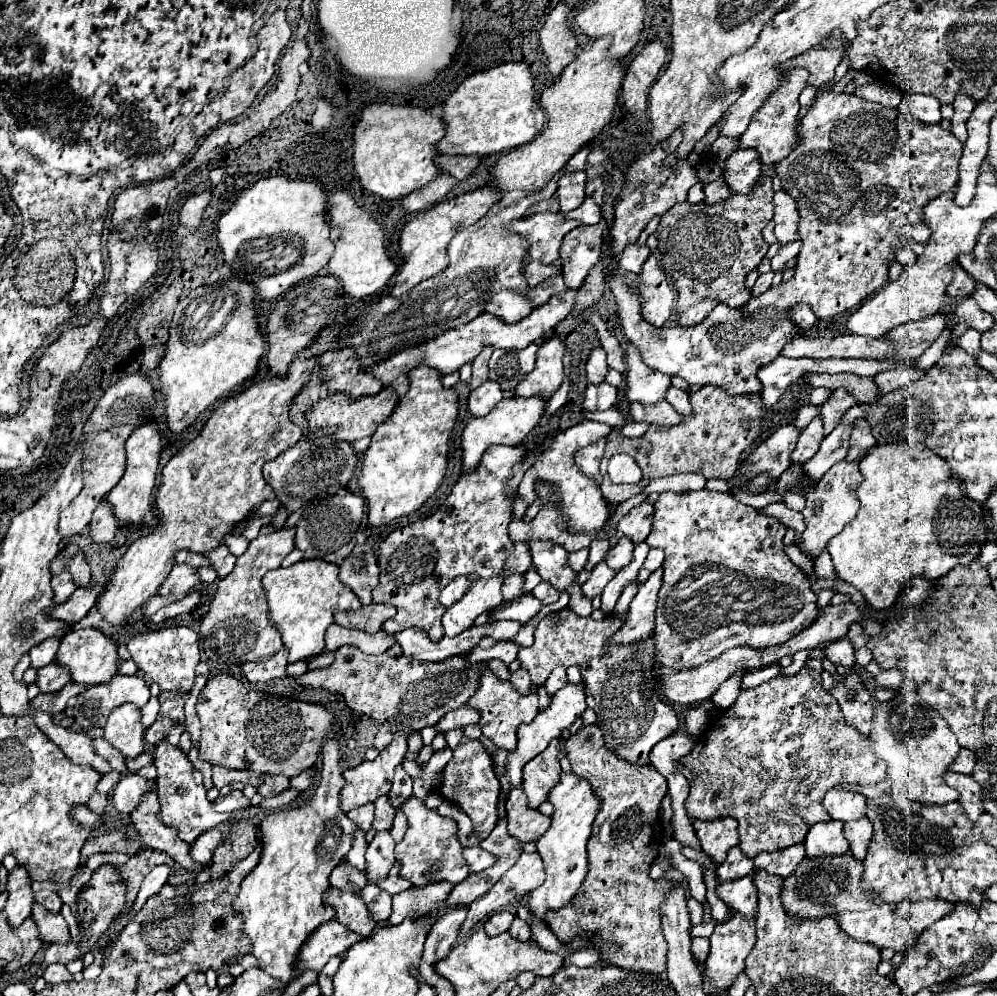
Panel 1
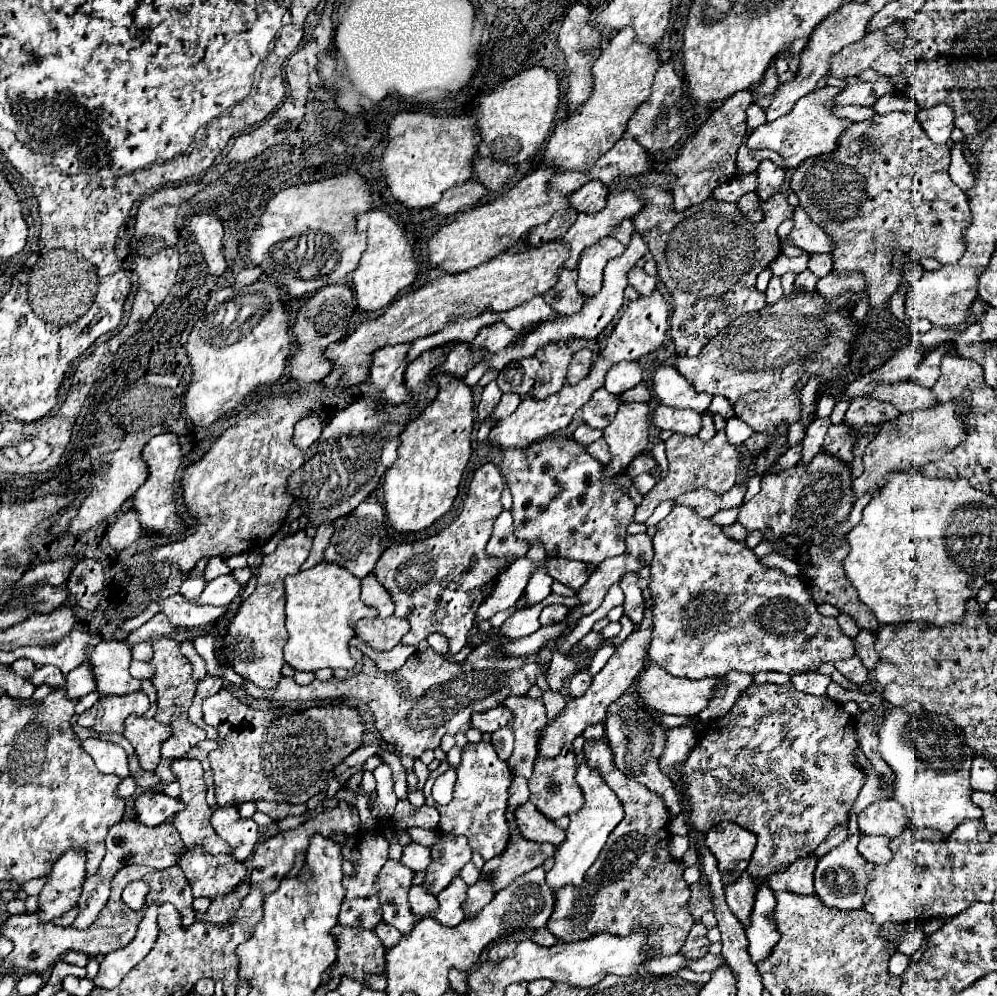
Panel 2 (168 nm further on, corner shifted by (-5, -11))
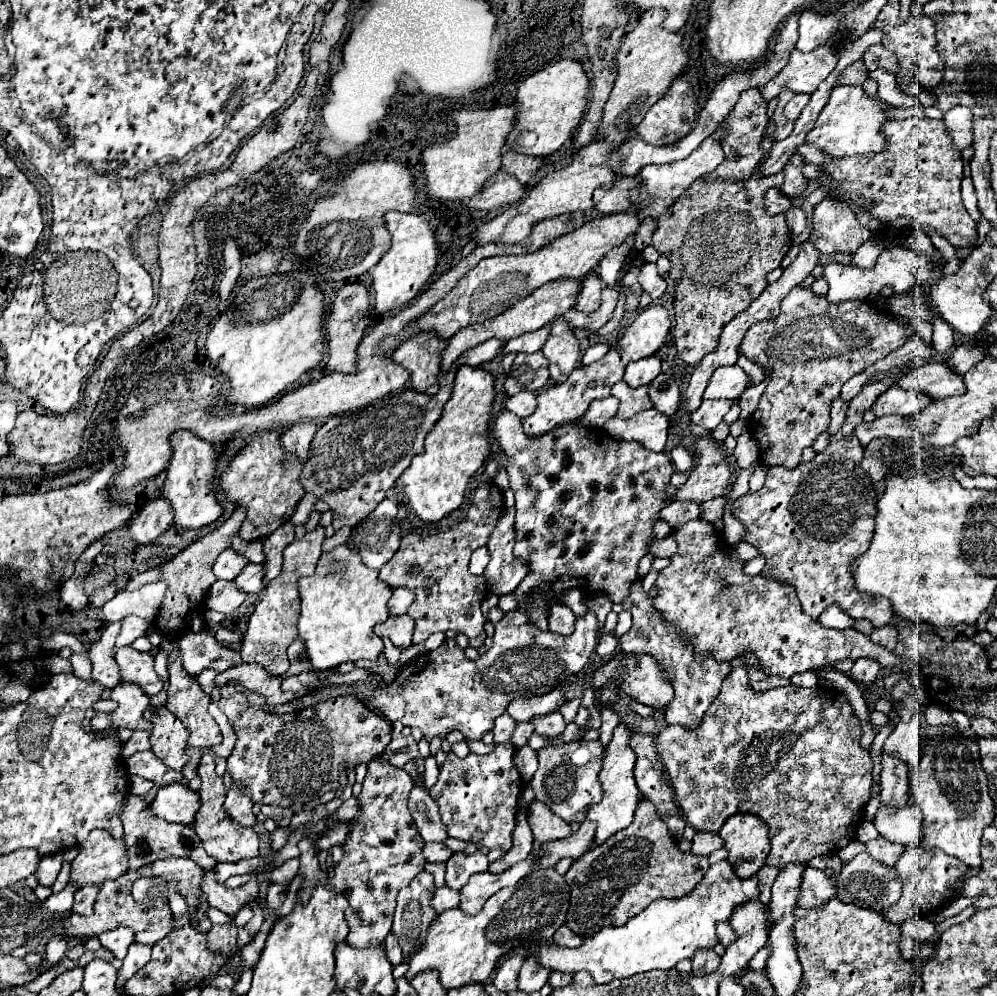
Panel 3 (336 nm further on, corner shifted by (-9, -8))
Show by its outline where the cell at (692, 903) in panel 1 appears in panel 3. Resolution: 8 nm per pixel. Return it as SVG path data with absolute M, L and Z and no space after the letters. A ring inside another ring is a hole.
M701 949L693 959L693 975L703 977L713 973L721 963L721 957L713 949Z

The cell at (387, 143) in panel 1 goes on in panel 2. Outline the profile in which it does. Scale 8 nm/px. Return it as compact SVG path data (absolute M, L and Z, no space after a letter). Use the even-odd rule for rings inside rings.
M399 112L397 116L393 116L393 120L389 122L389 130L387 130L387 146L385 146L385 150L383 150L383 156L381 156L381 174L385 176L385 184L387 184L387 190L389 190L389 194L399 202L399 204L403 204L403 206L407 206L407 208L427 208L427 206L433 206L433 204L437 204L439 200L441 200L441 194L445 192L445 190L449 190L449 188L453 188L453 186L457 186L457 184L463 184L463 182L467 182L469 178L471 178L471 164L473 164L473 158L475 158L475 154L477 154L477 144L481 142L481 136L479 136L479 132L477 132L477 128L475 128L475 118L471 118L471 116L431 116L431 114L421 114L421 112Z

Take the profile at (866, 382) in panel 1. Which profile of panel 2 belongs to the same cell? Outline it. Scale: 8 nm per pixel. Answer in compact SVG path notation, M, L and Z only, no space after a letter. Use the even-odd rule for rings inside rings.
M903 380L899 384L879 384L879 388L875 388L875 392L871 392L871 396L867 398L885 400L893 408L897 408L899 414L919 408L931 408L935 404L931 390L923 388L915 380Z

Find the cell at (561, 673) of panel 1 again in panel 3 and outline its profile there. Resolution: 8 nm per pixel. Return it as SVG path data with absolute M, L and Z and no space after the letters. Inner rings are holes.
M625 655L621 659L613 657L597 673L593 673L593 687L601 687L607 681L615 681L629 697L655 709L663 709L673 701L673 687L667 681L663 669L657 665L657 661L651 655Z

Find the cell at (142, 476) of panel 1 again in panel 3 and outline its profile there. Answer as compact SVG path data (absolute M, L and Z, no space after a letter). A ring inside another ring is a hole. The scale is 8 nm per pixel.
M177 431L171 437L171 445L173 445L173 459L167 467L163 497L169 499L173 505L175 523L187 529L199 529L203 525L211 525L225 511L221 501L215 497L215 487L213 487L217 459L223 453L223 449L221 447L217 449L213 443L195 437L195 433L191 431Z

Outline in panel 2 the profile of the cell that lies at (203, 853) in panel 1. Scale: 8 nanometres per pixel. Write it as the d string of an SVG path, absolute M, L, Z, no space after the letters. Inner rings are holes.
M217 808L211 816L211 824L219 838L231 846L231 856L243 862L257 844L257 824L253 820L243 820L237 808Z

